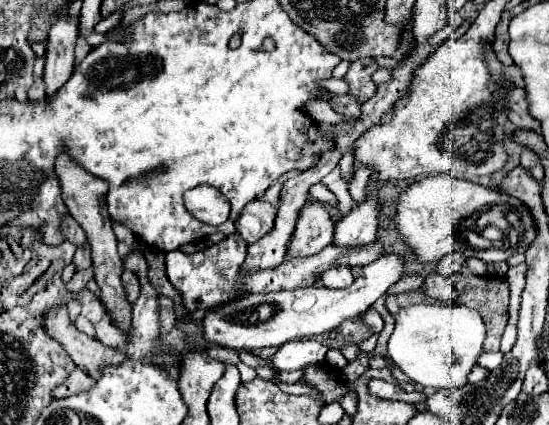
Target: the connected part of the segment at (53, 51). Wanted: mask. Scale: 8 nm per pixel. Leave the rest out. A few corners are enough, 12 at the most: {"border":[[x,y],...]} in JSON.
{"border":[[77,17],[55,21],[45,53],[45,95],[75,67]]}

